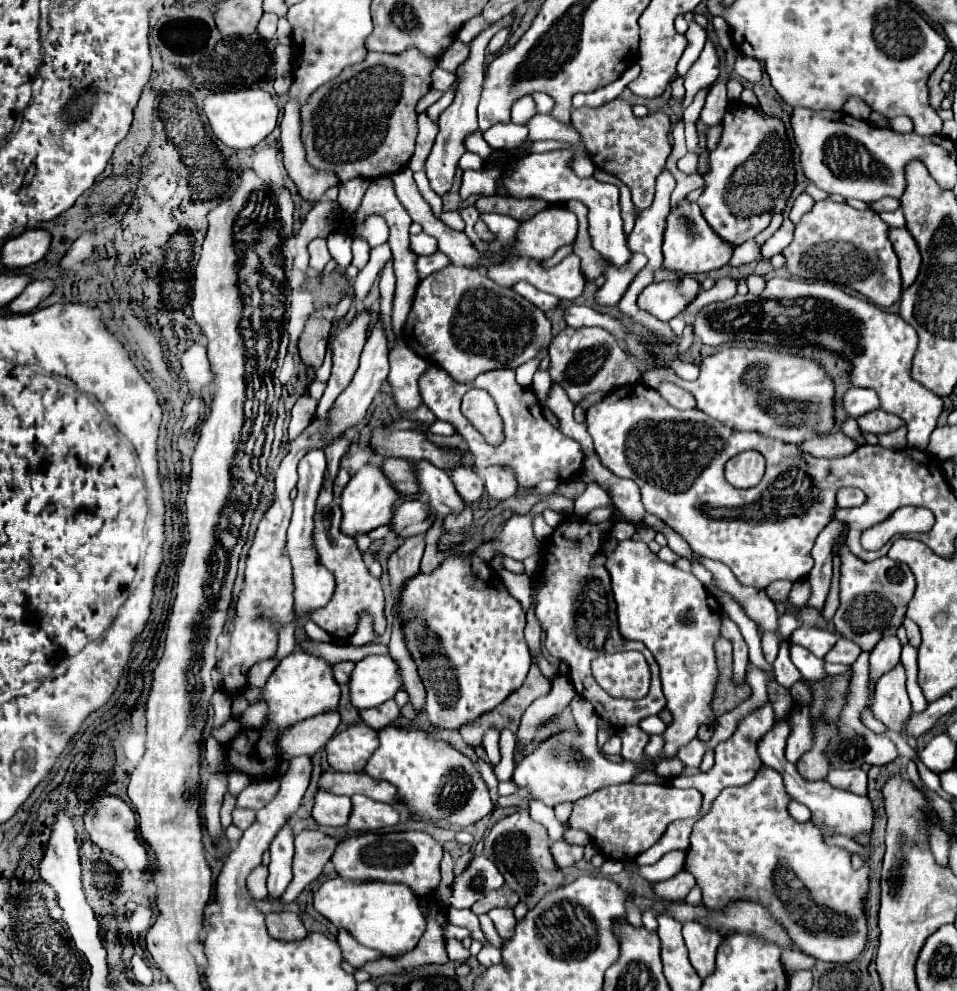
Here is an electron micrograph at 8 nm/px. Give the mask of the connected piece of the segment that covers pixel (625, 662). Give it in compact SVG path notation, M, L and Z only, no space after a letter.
M637 651L601 655L593 663L597 683L613 697L641 699L649 691L651 673L645 657Z

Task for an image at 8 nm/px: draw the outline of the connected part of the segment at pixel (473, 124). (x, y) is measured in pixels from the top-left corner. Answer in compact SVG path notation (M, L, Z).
M505 17L501 19L501 23L493 23L489 29L481 31L473 43L471 43L471 55L469 59L457 69L457 75L461 77L459 81L459 91L455 91L455 99L451 103L451 107L447 107L441 117L439 117L439 133L437 133L437 139L435 139L435 145L425 161L425 171L427 171L427 177L429 177L429 183L431 183L431 189L437 193L437 195L445 195L451 187L453 187L453 177L455 177L455 171L457 171L457 161L461 159L461 155L467 151L463 141L479 131L479 125L477 125L477 103L479 103L479 93L481 93L481 85L483 85L483 79L485 79L485 67L483 67L483 55L485 55L485 47L489 43L489 39L499 31L499 27L505 27L513 21L513 17Z

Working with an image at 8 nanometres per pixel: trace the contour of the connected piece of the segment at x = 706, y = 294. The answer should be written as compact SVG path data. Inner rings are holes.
M719 279L709 291L701 289L699 295L691 301L691 305L683 311L683 315L685 317L693 317L693 315L697 315L709 303L731 299L735 295L735 289L737 289L737 281L735 279Z

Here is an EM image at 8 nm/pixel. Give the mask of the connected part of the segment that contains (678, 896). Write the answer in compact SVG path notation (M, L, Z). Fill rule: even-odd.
M681 871L676 876L668 879L665 883L655 885L655 893L669 899L669 901L681 901L696 885L695 878L688 871Z

